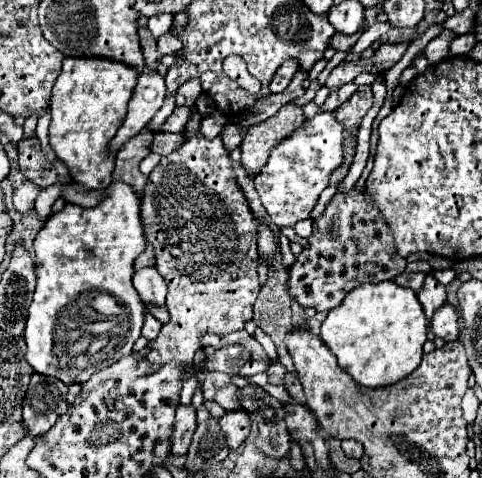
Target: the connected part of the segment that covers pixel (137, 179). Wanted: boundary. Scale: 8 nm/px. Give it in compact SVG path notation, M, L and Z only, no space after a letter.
M145 129L139 135L135 135L131 141L127 141L123 149L119 149L117 153L113 179L123 179L127 185L131 185L137 197L143 195L143 187L147 183L147 177L139 171L139 163L143 157L151 153L149 151L151 141L153 141L153 131Z

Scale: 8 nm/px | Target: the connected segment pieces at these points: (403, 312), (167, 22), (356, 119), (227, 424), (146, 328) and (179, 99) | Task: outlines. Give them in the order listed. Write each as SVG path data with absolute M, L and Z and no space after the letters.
M381 281L377 285L355 287L345 297L345 303L341 303L341 307L329 311L327 319L321 325L321 341L337 357L339 367L345 369L359 385L381 387L393 385L417 369L423 357L423 345L427 341L427 325L429 321L413 291L397 287L395 281Z
M159 13L159 15L153 15L149 17L149 31L153 37L161 37L163 33L167 33L173 25L173 15L171 13Z
M363 85L357 89L357 93L353 93L353 97L349 101L345 101L337 111L337 119L341 119L341 123L345 125L345 163L341 169L337 169L331 175L331 183L337 185L339 181L343 181L343 177L349 171L349 165L353 161L353 151L355 151L355 139L351 137L351 127L359 125L361 119L365 117L365 113L369 111L369 107L373 105L373 93L369 85Z
M237 409L237 411L227 411L221 419L221 429L227 437L227 445L231 449L237 449L249 435L251 431L251 419L249 419L249 413L243 411L243 409Z
M145 313L145 325L143 325L143 337L153 341L161 331L161 323L151 315L151 313Z
M189 79L187 83L183 83L183 87L177 91L175 95L175 103L177 105L195 105L195 99L201 93L201 81L199 79Z

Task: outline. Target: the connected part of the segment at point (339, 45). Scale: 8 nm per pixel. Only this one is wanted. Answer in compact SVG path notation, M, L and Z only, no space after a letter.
M335 33L335 37L331 39L331 45L337 51L349 51L355 45L357 39L359 39L359 35L341 35L341 33Z

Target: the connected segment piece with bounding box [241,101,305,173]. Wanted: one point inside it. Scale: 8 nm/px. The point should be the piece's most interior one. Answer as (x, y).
(261, 138)

